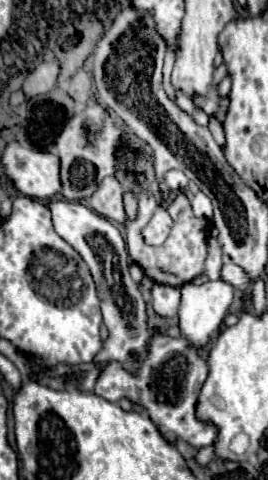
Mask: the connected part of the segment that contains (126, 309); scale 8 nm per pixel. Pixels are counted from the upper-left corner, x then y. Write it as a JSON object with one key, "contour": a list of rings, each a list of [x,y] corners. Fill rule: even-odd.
{"contour":[[[53,201],[49,203],[51,215],[53,215],[53,225],[57,235],[67,241],[87,263],[93,281],[97,285],[97,295],[101,299],[101,313],[103,313],[103,323],[109,329],[109,337],[103,343],[103,349],[95,357],[95,361],[117,361],[127,369],[131,375],[137,375],[143,359],[149,351],[151,343],[151,329],[147,323],[147,311],[145,311],[145,301],[143,295],[133,283],[129,275],[129,253],[125,247],[125,241],[119,233],[119,229],[103,219],[101,215],[93,213],[81,203],[69,203],[69,201]]]}

